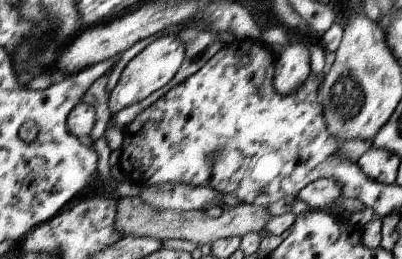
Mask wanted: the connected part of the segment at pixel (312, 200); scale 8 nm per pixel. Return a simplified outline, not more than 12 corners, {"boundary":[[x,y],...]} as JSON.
{"boundary":[[315,179],[296,195],[309,209],[329,208],[341,198],[341,185]]}

